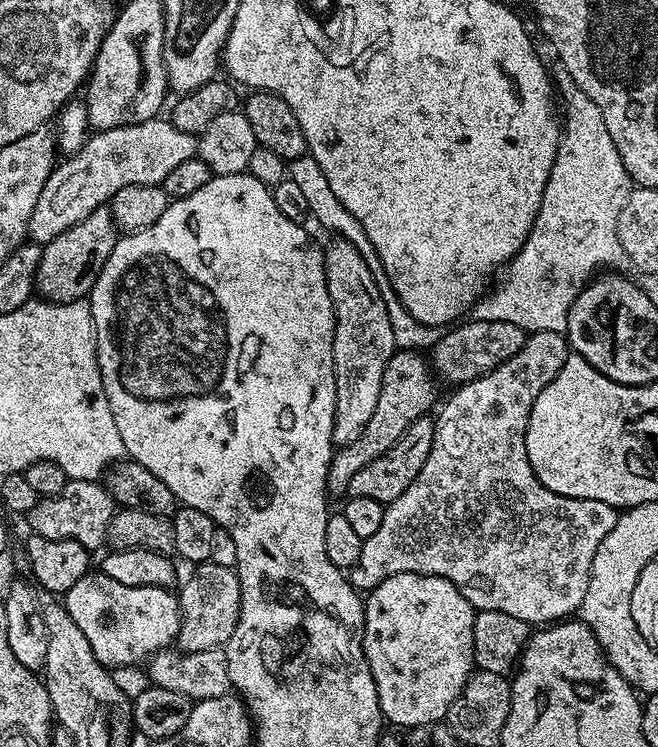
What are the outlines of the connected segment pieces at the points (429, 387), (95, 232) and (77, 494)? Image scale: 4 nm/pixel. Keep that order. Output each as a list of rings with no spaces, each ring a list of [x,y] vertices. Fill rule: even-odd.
[[[397,350],[386,362],[386,370],[382,374],[382,390],[378,390],[378,403],[374,405],[374,414],[370,414],[370,422],[354,438],[354,442],[339,447],[328,466],[328,494],[329,497],[343,497],[348,492],[350,478],[362,470],[362,466],[370,466],[374,458],[386,454],[402,434],[419,416],[428,416],[437,407],[436,384],[437,377],[427,359],[423,360],[420,352],[405,352]],[[433,407],[433,408],[432,408]],[[432,408],[432,409],[431,409]]]
[[[108,206],[94,210],[94,214],[86,214],[86,218],[78,222],[78,226],[62,230],[58,238],[40,249],[35,295],[52,304],[78,302],[91,297],[94,282],[102,266],[106,266],[106,258],[110,258],[117,239],[118,229],[112,217],[112,209]]]
[[[68,480],[58,495],[40,498],[31,512],[27,513],[26,520],[32,523],[31,531],[37,536],[73,540],[86,549],[95,550],[105,547],[108,527],[117,511],[118,505],[103,483],[95,480]]]

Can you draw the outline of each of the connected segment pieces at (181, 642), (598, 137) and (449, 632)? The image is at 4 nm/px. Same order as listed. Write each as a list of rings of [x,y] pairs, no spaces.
[[[211,562],[195,565],[192,577],[178,588],[180,629],[176,644],[182,653],[221,648],[228,643],[240,613],[240,580],[235,571]]]
[[[526,16],[522,18],[522,22],[523,30],[531,40],[531,46],[534,47],[544,68],[548,69],[557,93],[559,97],[561,94],[565,103],[564,112],[562,108],[560,145],[556,151],[556,161],[550,170],[550,178],[546,182],[546,190],[542,194],[536,221],[526,242],[520,247],[515,258],[508,261],[503,269],[499,277],[500,285],[496,289],[493,287],[476,301],[474,316],[475,319],[486,322],[511,322],[526,334],[533,332],[564,334],[568,330],[570,306],[574,306],[585,284],[601,270],[611,269],[608,268],[611,264],[622,260],[618,242],[618,214],[622,214],[622,206],[626,206],[626,198],[630,198],[634,181],[622,162],[622,154],[618,154],[618,146],[614,146],[614,138],[610,138],[610,130],[606,130],[606,118],[602,118],[602,110],[598,110],[598,106],[594,106],[594,102],[590,102],[590,98],[586,98],[586,94],[578,90],[574,78],[564,67],[562,60],[557,58],[554,42],[546,36],[538,20],[534,16]]]
[[[394,574],[386,578],[377,588],[371,589],[364,600],[364,657],[370,666],[370,674],[374,674],[374,686],[378,690],[378,706],[381,717],[400,728],[424,728],[436,726],[447,717],[450,706],[454,706],[454,698],[462,694],[462,686],[471,678],[474,671],[474,618],[477,609],[472,607],[456,586],[446,578],[427,576],[426,574]]]

